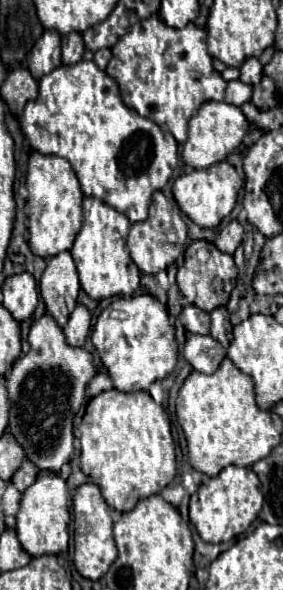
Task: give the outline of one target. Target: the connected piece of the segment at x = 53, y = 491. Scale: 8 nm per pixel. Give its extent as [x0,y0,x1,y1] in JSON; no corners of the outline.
[17,472,69,556]

